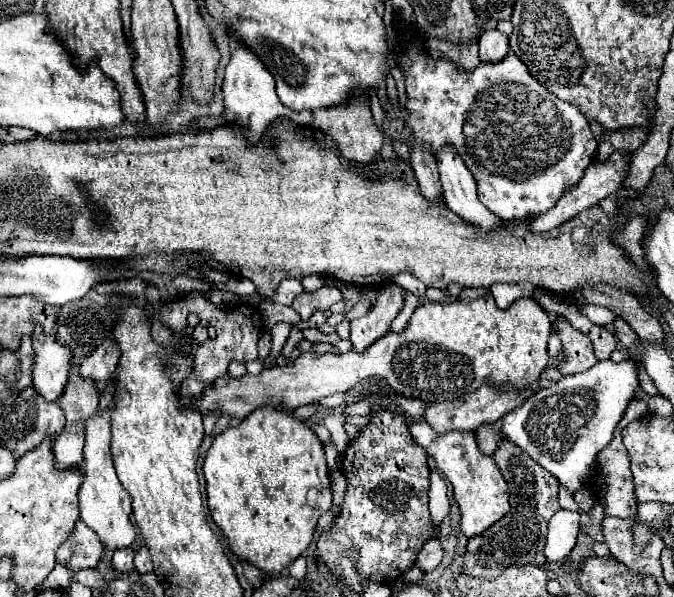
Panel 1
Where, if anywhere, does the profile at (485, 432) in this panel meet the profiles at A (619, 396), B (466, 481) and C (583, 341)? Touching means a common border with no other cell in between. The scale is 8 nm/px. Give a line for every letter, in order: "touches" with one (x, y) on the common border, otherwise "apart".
A: touches (501, 429)
B: touches (479, 446)
C: apart

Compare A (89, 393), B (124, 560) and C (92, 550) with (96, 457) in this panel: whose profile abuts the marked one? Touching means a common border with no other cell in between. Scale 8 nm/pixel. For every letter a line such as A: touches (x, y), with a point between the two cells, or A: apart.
A: touches (85, 438)
B: touches (121, 548)
C: touches (93, 531)

